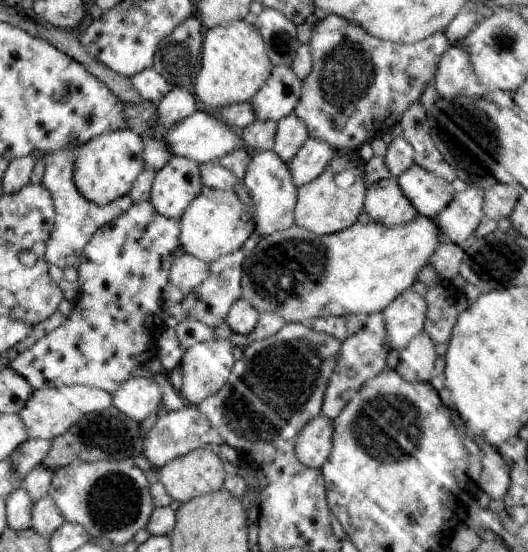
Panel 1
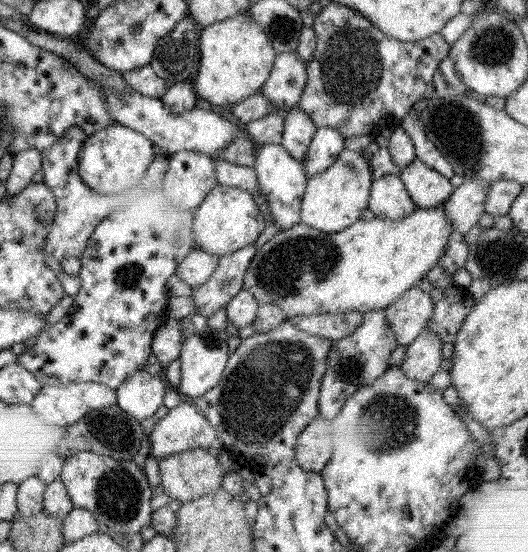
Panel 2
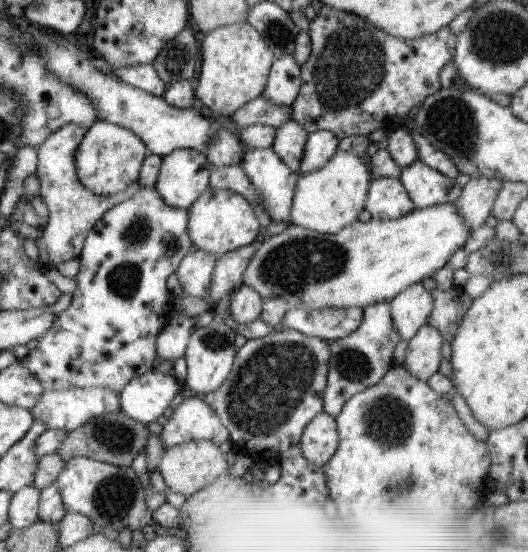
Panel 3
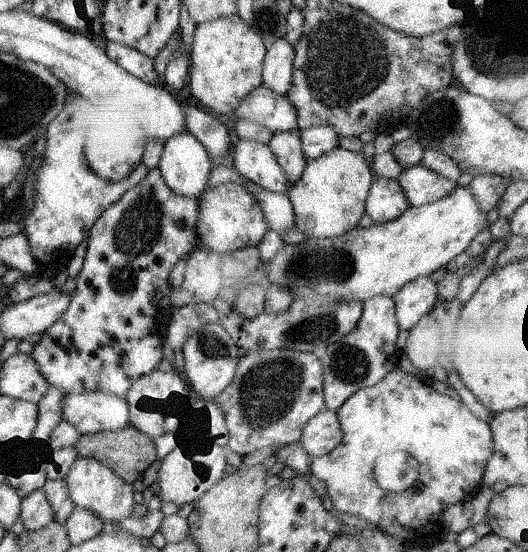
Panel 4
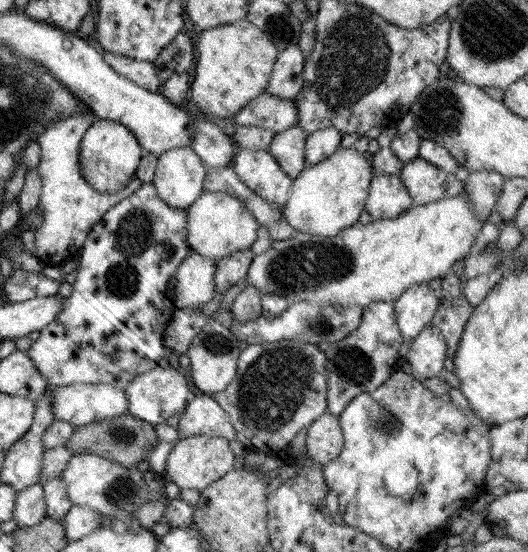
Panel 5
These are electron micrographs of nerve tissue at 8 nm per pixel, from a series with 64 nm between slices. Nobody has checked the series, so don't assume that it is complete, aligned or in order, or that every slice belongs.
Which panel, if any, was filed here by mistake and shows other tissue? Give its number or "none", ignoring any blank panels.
none

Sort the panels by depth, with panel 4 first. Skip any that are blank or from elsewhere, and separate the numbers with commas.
4, 5, 3, 2, 1

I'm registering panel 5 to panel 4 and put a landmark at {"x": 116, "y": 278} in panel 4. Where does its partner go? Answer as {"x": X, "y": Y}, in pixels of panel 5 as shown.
{"x": 116, "y": 280}

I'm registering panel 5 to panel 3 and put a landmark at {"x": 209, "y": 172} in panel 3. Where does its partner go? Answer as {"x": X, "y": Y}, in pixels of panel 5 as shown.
{"x": 202, "y": 176}

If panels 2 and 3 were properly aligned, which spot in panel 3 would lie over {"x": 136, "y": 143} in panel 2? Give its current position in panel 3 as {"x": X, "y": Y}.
{"x": 132, "y": 145}

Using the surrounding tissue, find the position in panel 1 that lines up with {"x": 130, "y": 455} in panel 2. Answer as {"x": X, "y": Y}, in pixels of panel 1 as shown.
{"x": 128, "y": 458}

